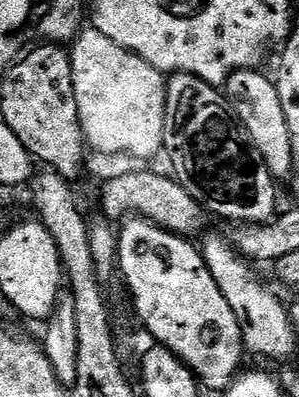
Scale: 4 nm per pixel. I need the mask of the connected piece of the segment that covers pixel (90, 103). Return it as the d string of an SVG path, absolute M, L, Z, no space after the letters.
M85 30L72 41L69 52L71 74L73 75L75 102L81 119L82 134L90 149L106 152L113 156L116 152L130 152L133 156L153 156L165 147L165 86L166 77L152 68L134 52L111 42L95 30Z

